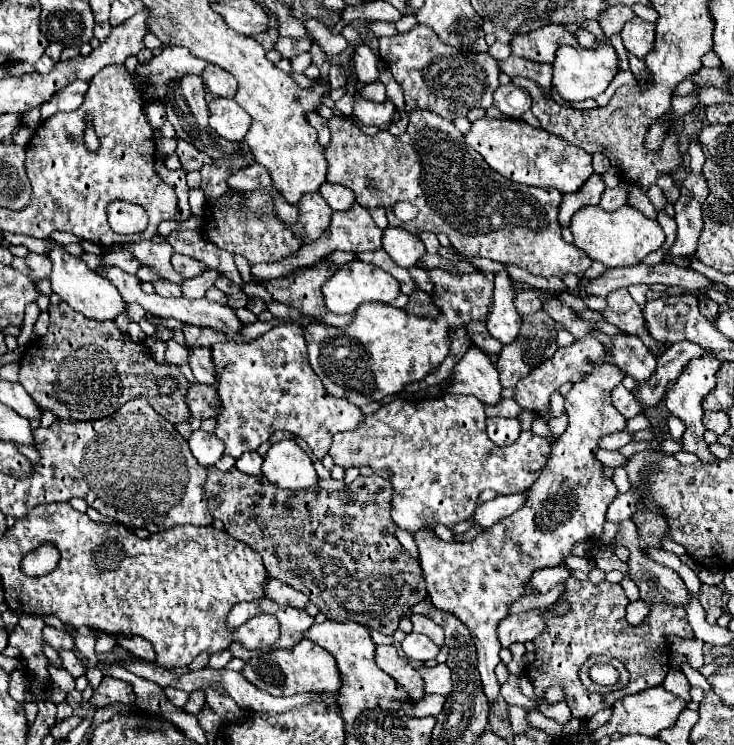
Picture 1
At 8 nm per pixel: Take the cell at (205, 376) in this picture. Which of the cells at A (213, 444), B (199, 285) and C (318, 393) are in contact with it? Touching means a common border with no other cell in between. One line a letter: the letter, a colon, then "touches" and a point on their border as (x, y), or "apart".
A: apart
B: apart
C: touches (214, 368)

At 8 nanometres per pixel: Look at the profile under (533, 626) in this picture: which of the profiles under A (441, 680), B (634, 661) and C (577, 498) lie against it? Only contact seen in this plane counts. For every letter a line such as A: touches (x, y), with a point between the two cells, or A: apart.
A: apart
B: touches (543, 630)
C: touches (497, 630)

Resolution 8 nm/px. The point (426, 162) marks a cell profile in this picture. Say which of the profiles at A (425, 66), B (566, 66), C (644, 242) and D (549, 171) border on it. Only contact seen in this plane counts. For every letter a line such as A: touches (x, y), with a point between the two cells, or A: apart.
A: touches (434, 112)
B: apart
C: touches (583, 251)
D: touches (505, 176)

